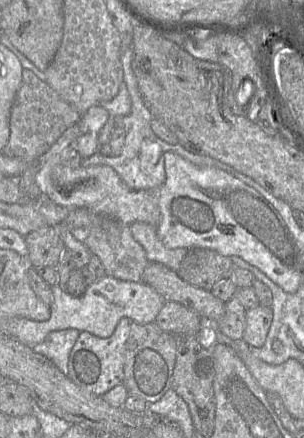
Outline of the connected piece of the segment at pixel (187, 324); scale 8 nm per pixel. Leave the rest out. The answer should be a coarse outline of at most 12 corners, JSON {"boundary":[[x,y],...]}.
{"boundary":[[165,301],[154,322],[164,331],[196,335],[201,316]]}

